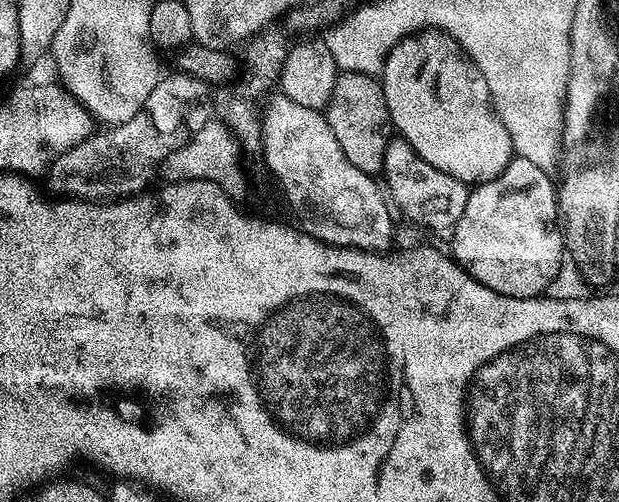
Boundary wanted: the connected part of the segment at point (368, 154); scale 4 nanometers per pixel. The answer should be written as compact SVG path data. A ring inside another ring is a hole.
M340 72L325 116L345 153L345 159L349 159L349 163L353 163L357 171L382 174L389 138L393 133L382 84L375 77L364 73Z

